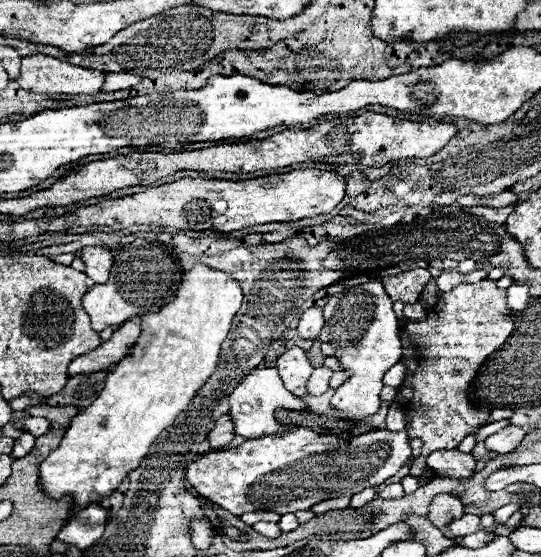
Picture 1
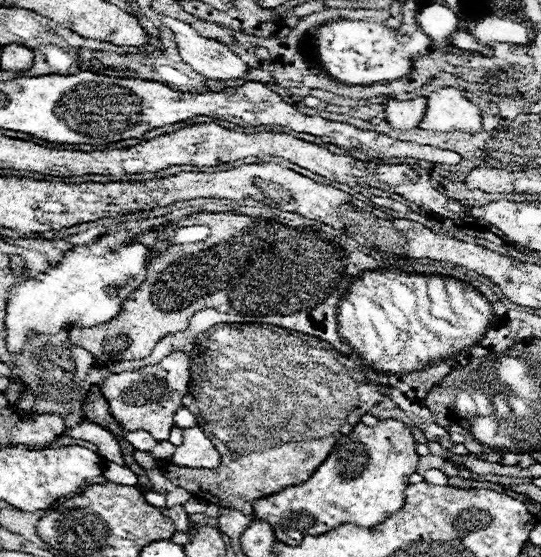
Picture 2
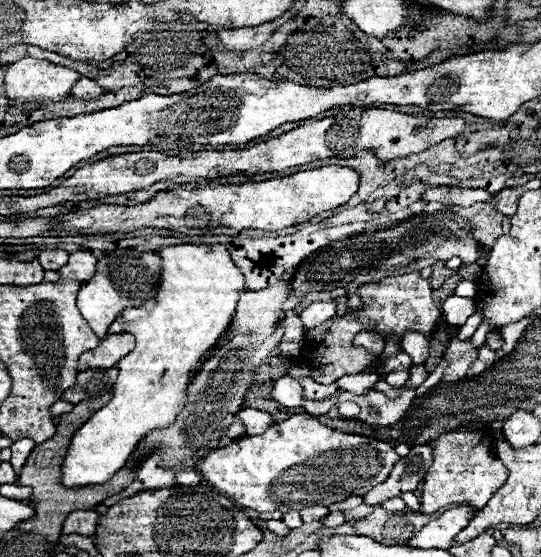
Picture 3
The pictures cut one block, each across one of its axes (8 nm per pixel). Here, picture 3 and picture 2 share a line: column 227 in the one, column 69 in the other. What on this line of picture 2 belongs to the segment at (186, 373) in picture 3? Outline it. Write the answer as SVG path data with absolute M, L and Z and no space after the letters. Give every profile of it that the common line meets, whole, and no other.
M128 242L120 248L108 248L104 256L94 256L88 246L76 246L68 250L60 262L56 262L52 268L36 274L34 278L16 282L8 292L8 306L6 306L6 348L8 352L20 354L24 344L32 338L32 334L56 334L62 328L72 326L100 326L116 318L122 310L122 302L144 282L146 278L146 264L152 258L152 252L148 246L140 242Z

